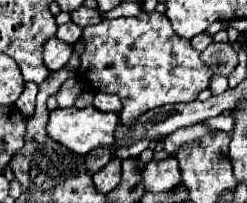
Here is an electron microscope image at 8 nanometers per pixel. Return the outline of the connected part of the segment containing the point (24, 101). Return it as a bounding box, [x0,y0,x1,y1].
[16,83,38,117]

